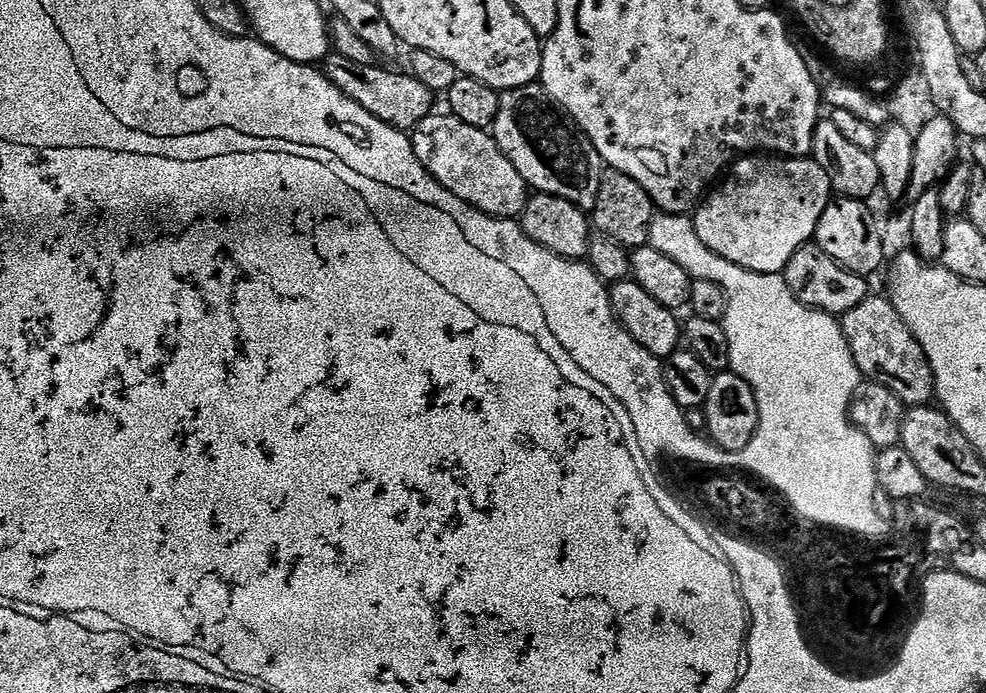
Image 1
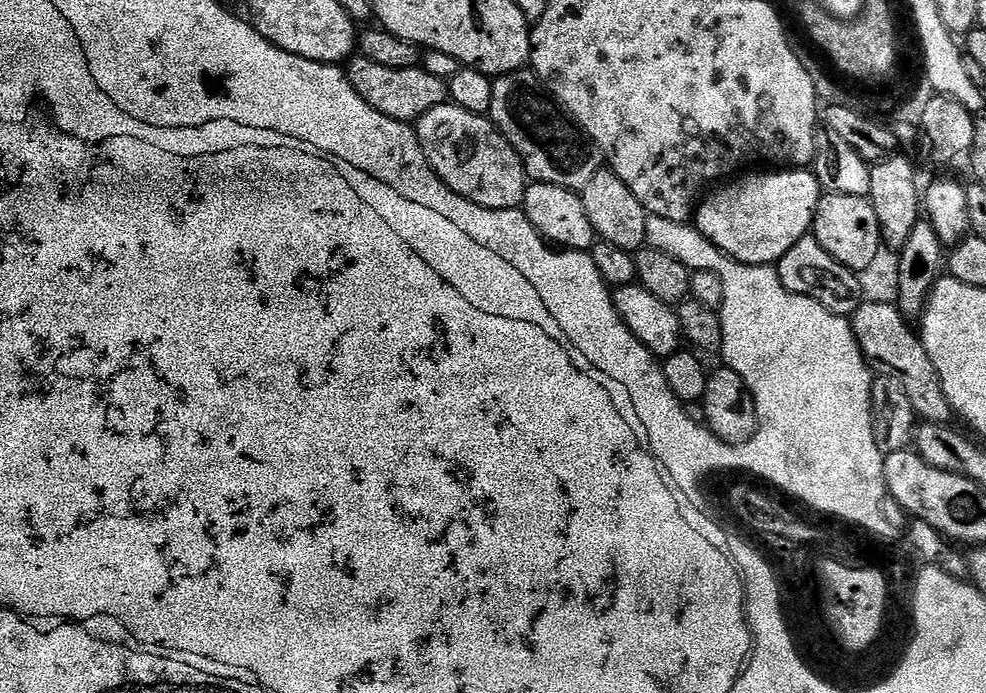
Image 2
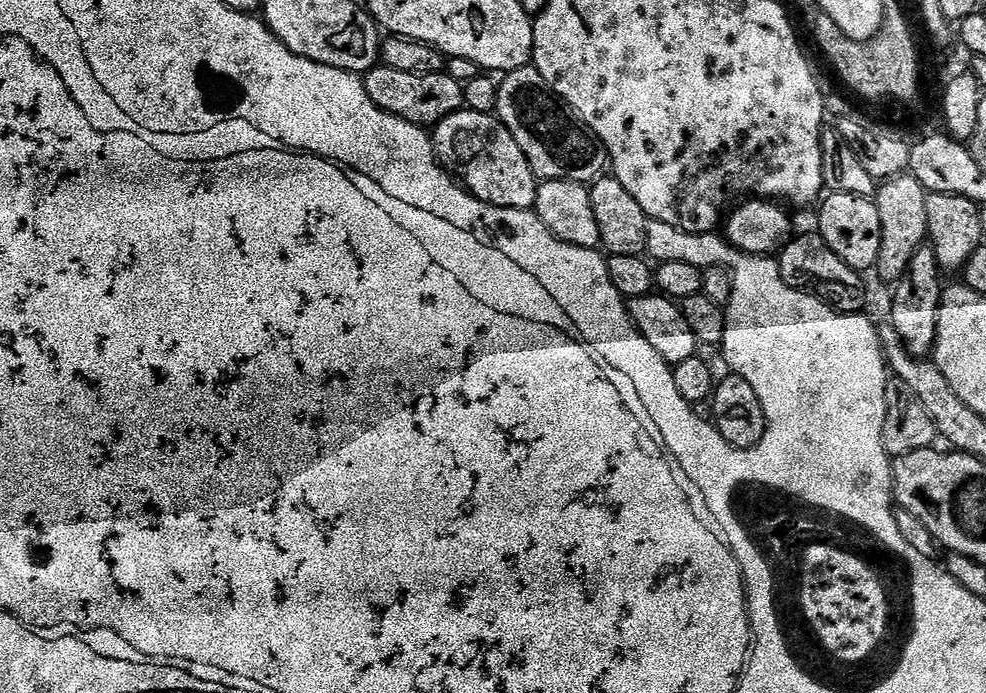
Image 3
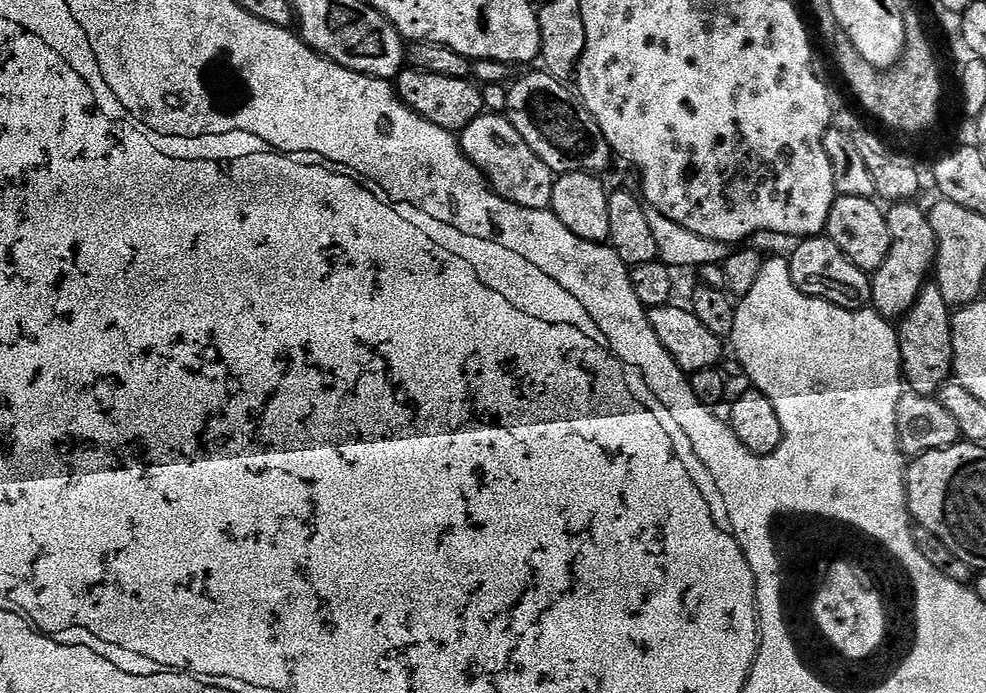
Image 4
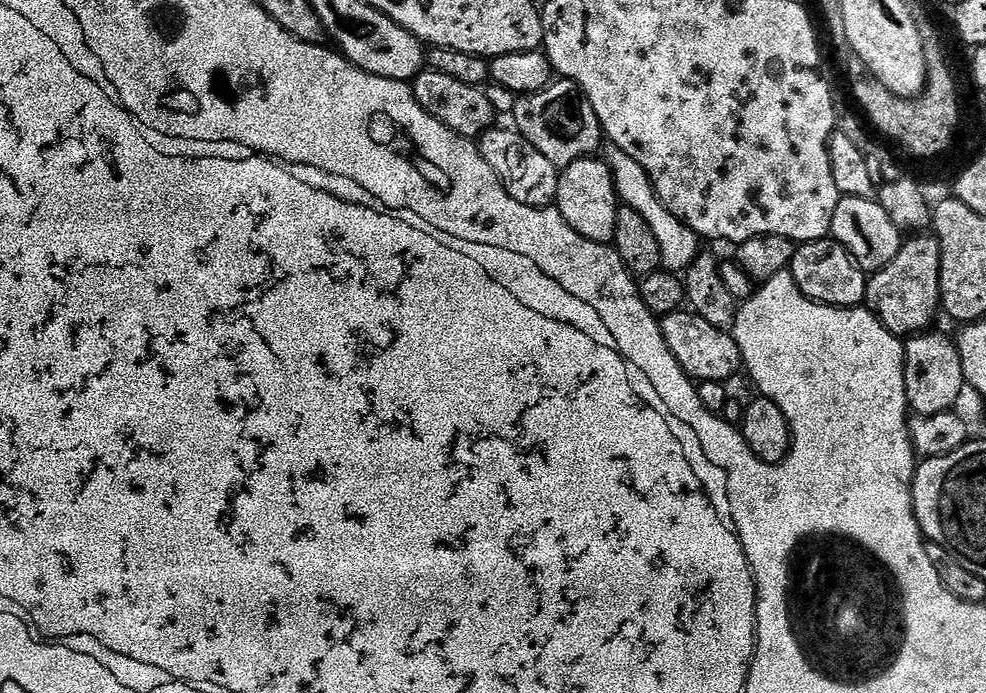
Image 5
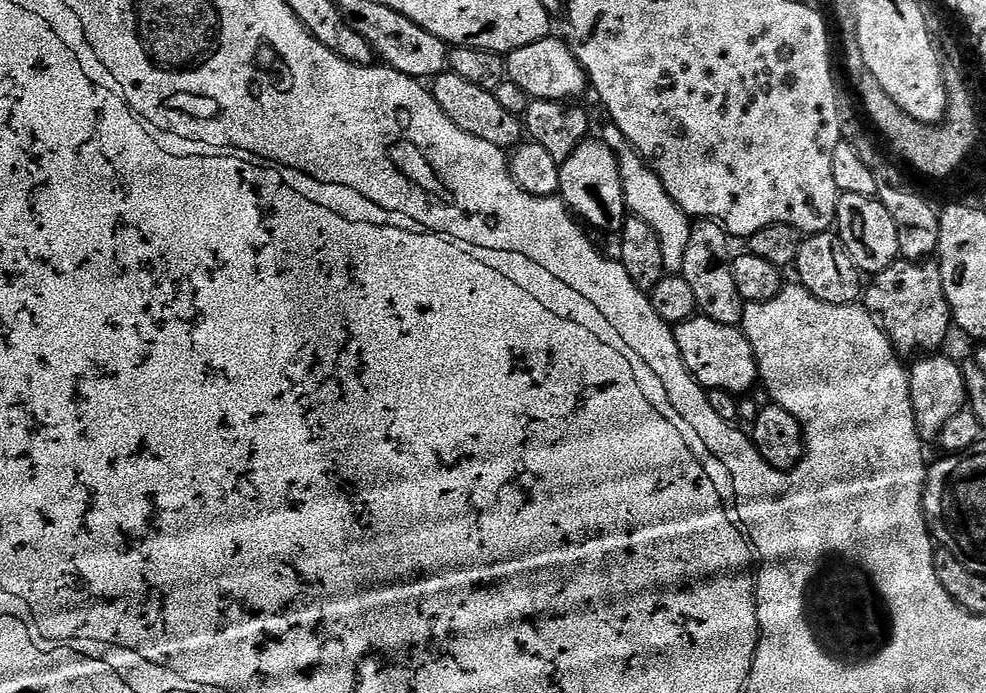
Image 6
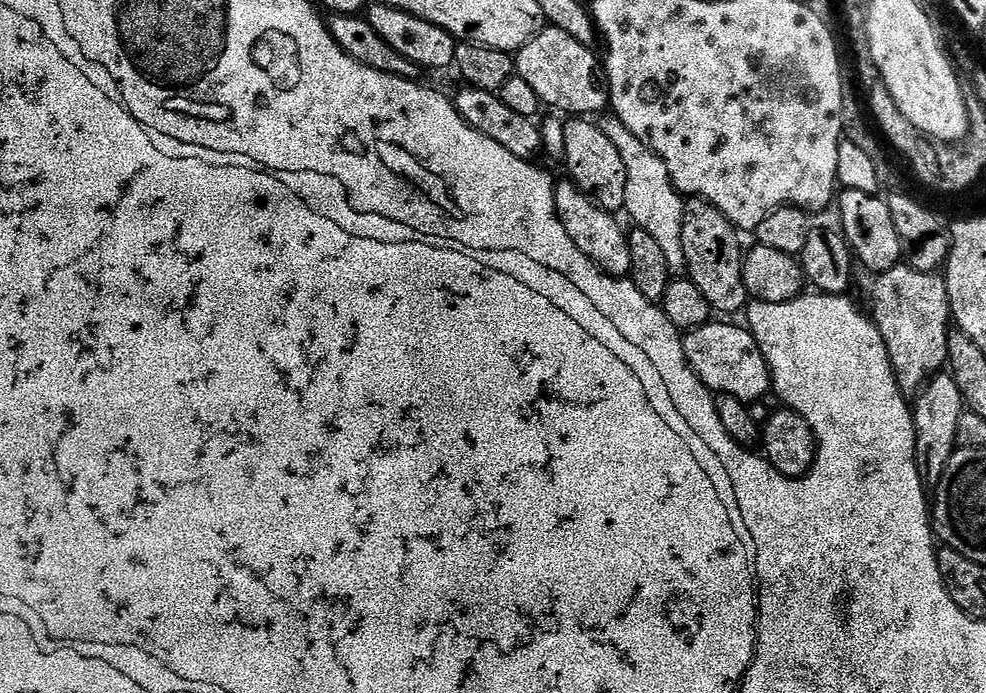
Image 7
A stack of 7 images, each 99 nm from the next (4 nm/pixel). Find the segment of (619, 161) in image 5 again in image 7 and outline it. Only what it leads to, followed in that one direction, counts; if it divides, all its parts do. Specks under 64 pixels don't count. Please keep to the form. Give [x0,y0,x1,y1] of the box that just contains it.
[599,114,685,270]

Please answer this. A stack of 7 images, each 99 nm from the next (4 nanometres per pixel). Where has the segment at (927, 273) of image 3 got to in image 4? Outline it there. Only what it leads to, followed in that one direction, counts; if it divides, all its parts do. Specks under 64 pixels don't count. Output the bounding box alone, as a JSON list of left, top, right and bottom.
[898,282,954,396]

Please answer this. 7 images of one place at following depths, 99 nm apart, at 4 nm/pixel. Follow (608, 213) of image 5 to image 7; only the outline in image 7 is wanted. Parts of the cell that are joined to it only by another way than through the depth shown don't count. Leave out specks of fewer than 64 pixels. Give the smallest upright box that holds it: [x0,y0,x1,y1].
[563,118,626,213]

